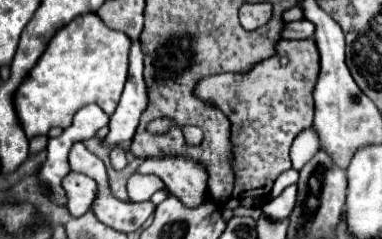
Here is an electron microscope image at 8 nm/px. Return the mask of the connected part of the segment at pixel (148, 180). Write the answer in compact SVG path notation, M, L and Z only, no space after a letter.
M134 173L127 182L127 192L132 202L143 202L149 200L156 191L166 189L162 185L160 177L154 175L140 175Z

